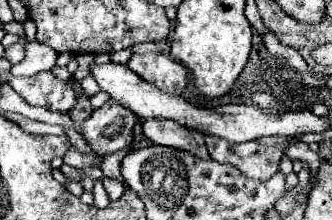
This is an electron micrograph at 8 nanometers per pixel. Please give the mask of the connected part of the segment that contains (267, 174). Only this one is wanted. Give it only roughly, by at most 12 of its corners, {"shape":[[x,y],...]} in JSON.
{"shape":[[209,134],[213,160],[247,178],[271,178],[287,146],[233,144]]}

